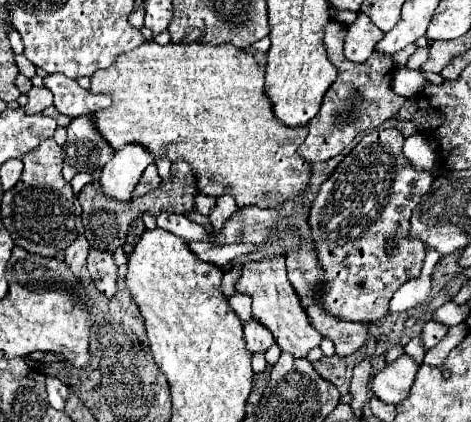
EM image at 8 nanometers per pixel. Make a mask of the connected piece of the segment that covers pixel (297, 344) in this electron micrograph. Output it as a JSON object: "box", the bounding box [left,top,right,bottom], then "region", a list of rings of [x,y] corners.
{"box":[237,258,321,358],"region":[[[285,258],[281,260],[263,260],[251,262],[241,270],[241,278],[237,282],[237,290],[245,292],[253,298],[253,316],[259,324],[265,324],[269,332],[273,332],[275,342],[283,352],[289,352],[293,358],[305,358],[307,352],[321,342],[321,334],[309,324],[305,310],[299,304],[299,296],[287,280]]]}

